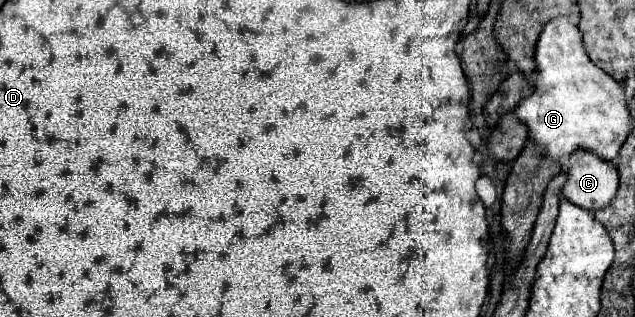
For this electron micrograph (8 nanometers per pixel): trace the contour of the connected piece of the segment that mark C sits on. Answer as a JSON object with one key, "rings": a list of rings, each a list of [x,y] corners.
{"rings":[[[577,150],[569,158],[563,196],[591,212],[607,206],[617,194],[619,174],[613,162],[595,158],[589,150]]]}

